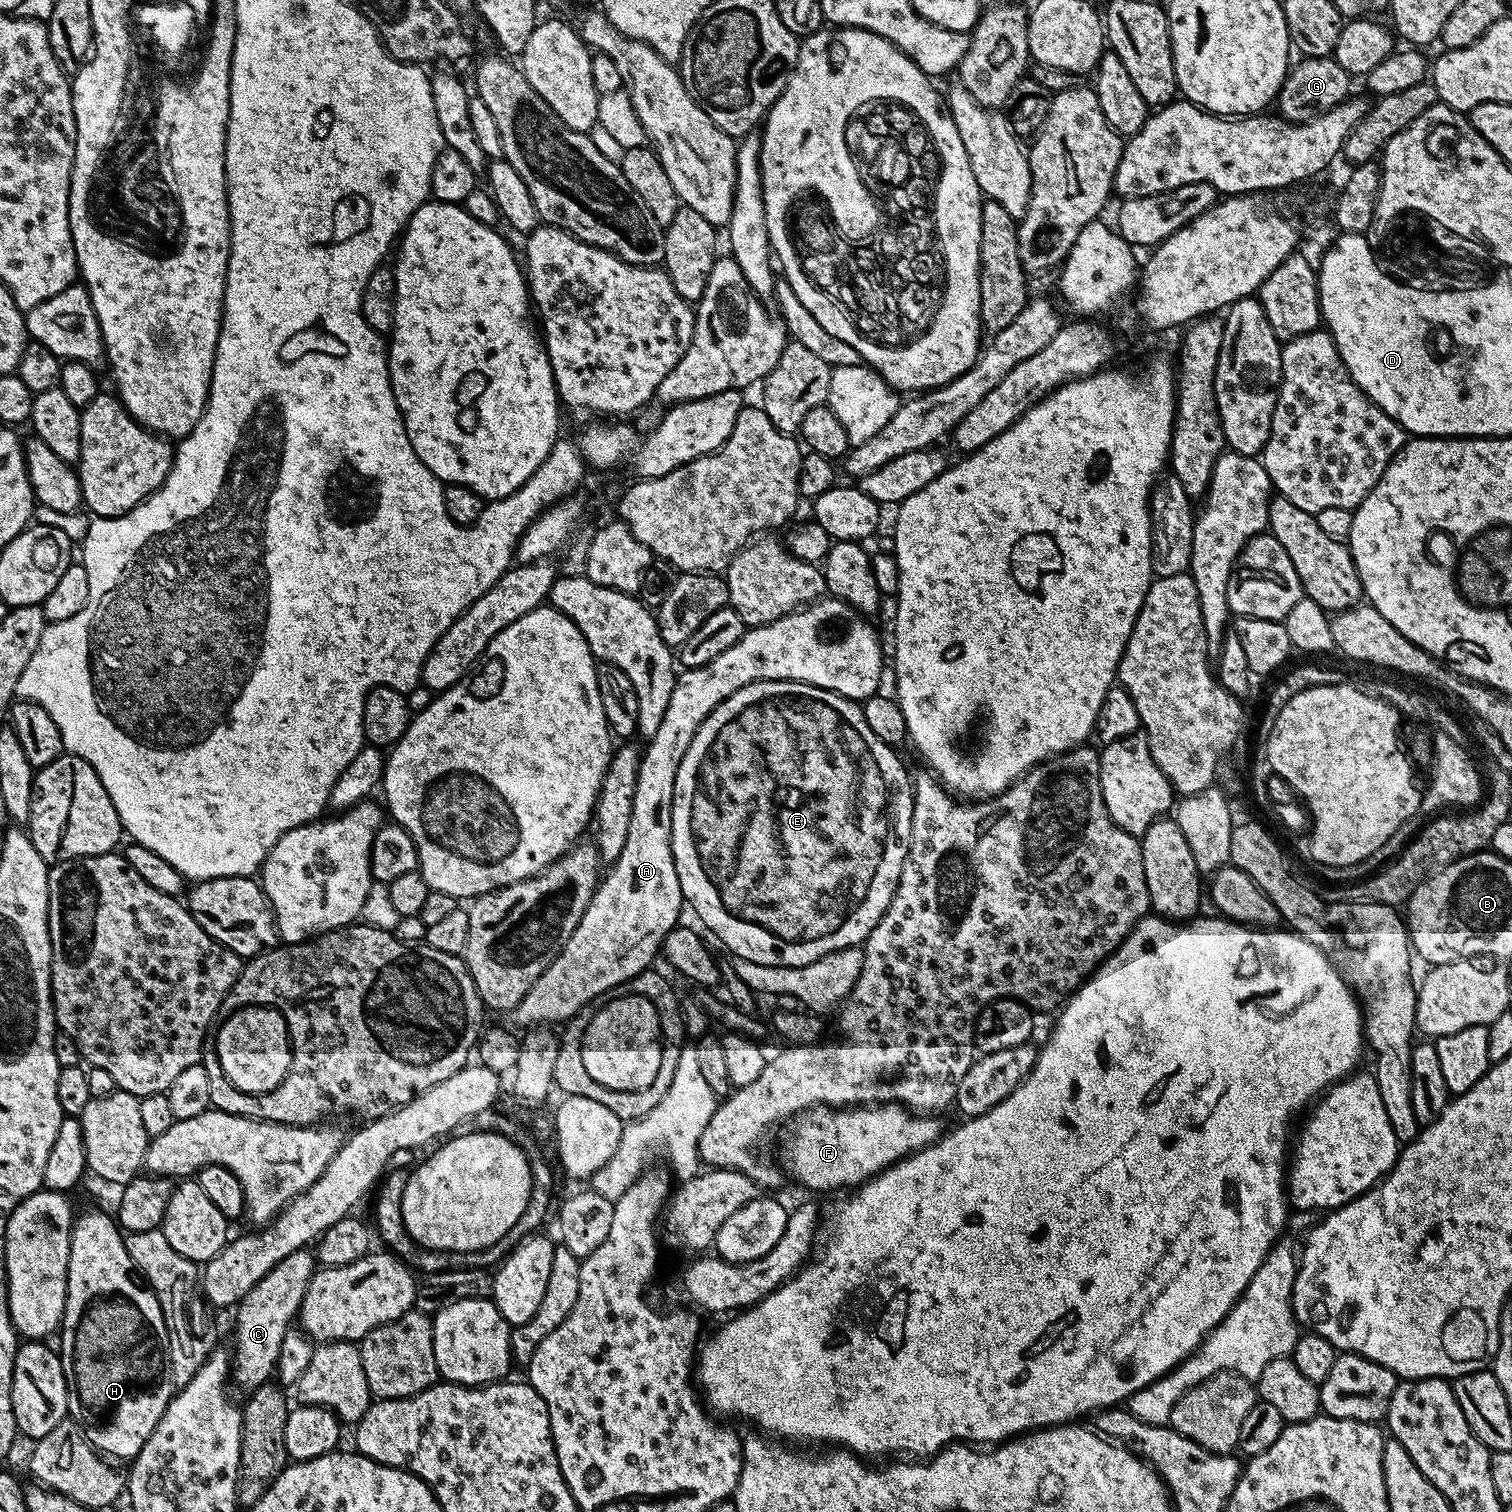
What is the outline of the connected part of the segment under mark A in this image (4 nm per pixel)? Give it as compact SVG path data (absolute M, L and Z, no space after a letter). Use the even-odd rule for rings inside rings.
M824 598L819 602L813 602L807 606L801 607L799 610L789 612L786 616L780 616L774 622L763 624L757 628L748 628L745 631L743 638L734 646L730 646L730 650L726 650L722 654L718 654L718 658L714 658L714 662L710 662L701 668L689 668L681 671L676 678L674 686L674 694L670 694L670 706L666 706L666 714L662 717L662 726L658 726L658 734L654 734L647 741L646 747L643 749L640 765L638 766L638 786L634 786L634 810L630 814L630 831L626 833L626 846L622 846L622 854L618 854L618 858L607 869L603 878L596 885L596 893L593 894L592 900L586 906L586 910L582 914L582 918L578 922L578 926L574 930L574 934L570 934L570 938L565 942L564 949L552 960L552 965L546 969L534 982L534 986L524 995L522 1002L514 1010L514 1016L520 1024L528 1024L524 1026L556 1026L561 1022L567 1022L581 1011L580 1007L583 1004L588 1004L591 1000L599 998L603 992L608 992L611 988L627 985L629 980L634 979L639 972L645 971L649 967L648 964L655 958L656 952L661 951L666 934L670 934L670 930L677 927L681 923L680 907L685 907L686 901L682 894L682 886L678 882L678 874L676 873L676 863L674 862L674 854L672 853L672 803L674 802L674 778L678 778L678 766L682 762L682 758L686 754L686 750L690 746L690 742L694 738L694 734L702 726L705 718L711 714L726 698L730 698L730 694L734 694L738 690L742 690L751 684L757 684L763 680L793 680L794 682L802 682L803 684L813 684L822 690L830 690L837 692L839 696L844 696L848 700L863 702L869 700L870 697L877 695L881 691L880 675L884 672L884 652L880 649L880 640L876 637L876 632L872 629L872 624L867 615L861 614L848 605L845 600L837 600L835 598Z

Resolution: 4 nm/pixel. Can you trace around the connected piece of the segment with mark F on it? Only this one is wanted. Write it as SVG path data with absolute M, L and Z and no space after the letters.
M874 1104L871 1106L817 1106L809 1108L799 1118L787 1125L786 1138L782 1144L782 1154L778 1157L783 1171L808 1188L828 1192L831 1188L859 1186L877 1176L892 1164L913 1156L918 1150L930 1146L940 1139L942 1127L932 1114L921 1114L905 1108L903 1104Z

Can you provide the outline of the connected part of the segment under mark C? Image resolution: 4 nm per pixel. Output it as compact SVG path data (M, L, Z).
M299 1248L275 1264L237 1304L234 1310L234 1350L230 1364L234 1384L236 1382L244 1390L251 1390L271 1379L278 1362L278 1350L282 1350L282 1338L286 1338L297 1319L313 1271L313 1253L308 1248Z

